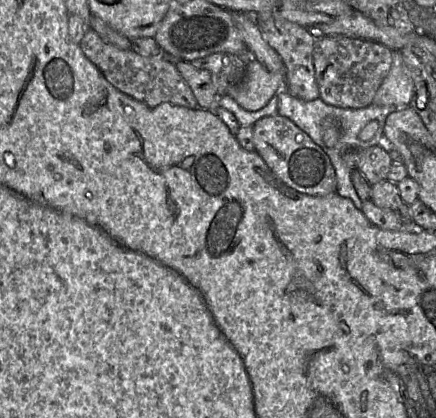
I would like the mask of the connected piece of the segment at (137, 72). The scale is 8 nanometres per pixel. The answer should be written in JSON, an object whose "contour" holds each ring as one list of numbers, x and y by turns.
{"contour":[[88,29,79,46,84,55,99,69,105,79,121,93,150,107,170,103,189,109,198,108,197,99,190,86,176,69,174,63,160,56,143,57,131,49,121,50,105,42,94,30]]}

